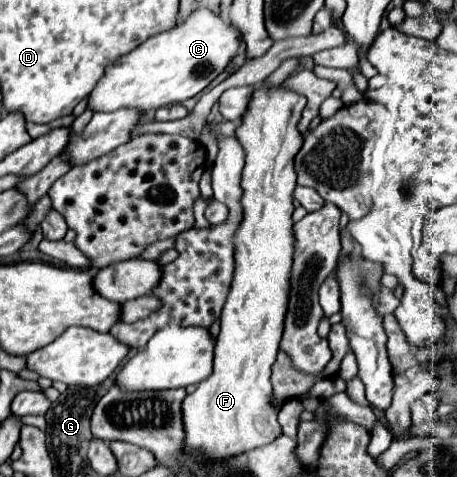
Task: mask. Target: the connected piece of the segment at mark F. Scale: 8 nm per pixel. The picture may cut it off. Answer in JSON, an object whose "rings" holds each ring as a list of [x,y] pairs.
{"rings":[[[259,85],[243,113],[239,127],[235,129],[235,137],[245,151],[245,167],[241,175],[241,205],[243,205],[243,221],[239,223],[233,245],[235,245],[235,271],[231,281],[231,291],[227,303],[221,313],[221,333],[215,345],[213,357],[213,373],[197,385],[197,391],[187,395],[183,401],[183,421],[187,429],[185,449],[199,449],[211,461],[233,457],[235,453],[243,453],[257,445],[267,445],[281,435],[281,425],[277,421],[279,409],[271,405],[271,365],[275,363],[279,341],[283,335],[283,323],[289,303],[291,291],[291,267],[295,253],[295,237],[293,237],[293,189],[297,181],[297,173],[293,169],[293,159],[303,147],[303,137],[297,129],[301,111],[305,109],[307,99],[291,89],[283,89],[283,85]]]}

